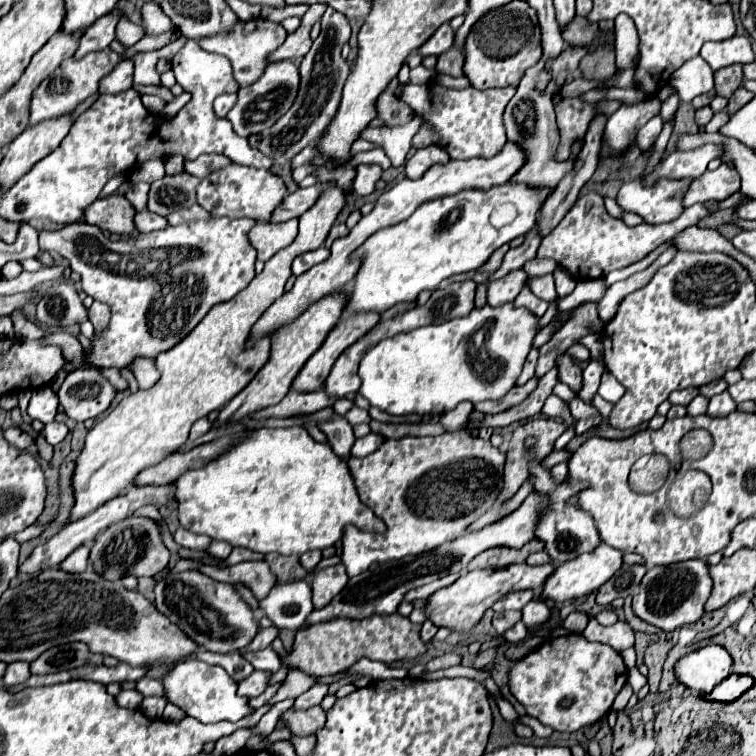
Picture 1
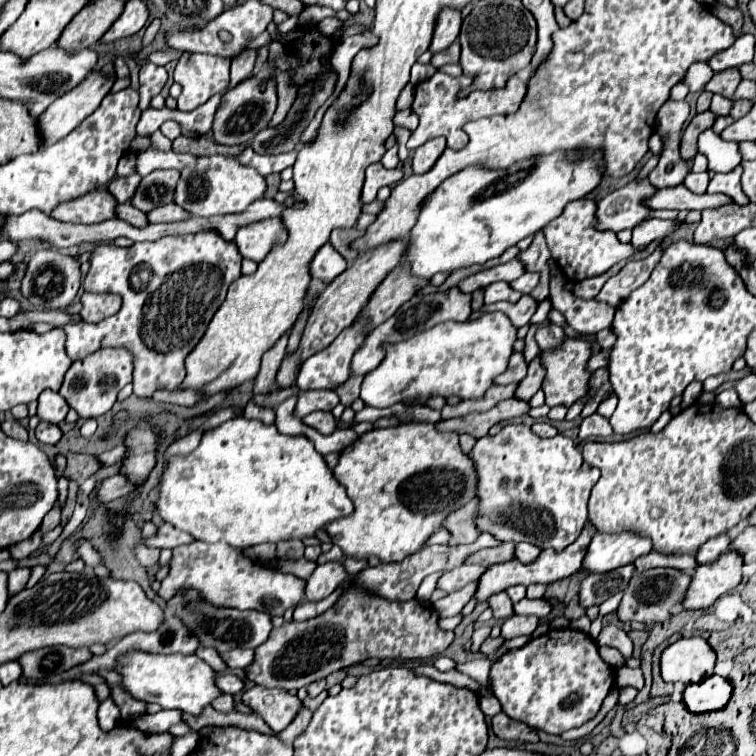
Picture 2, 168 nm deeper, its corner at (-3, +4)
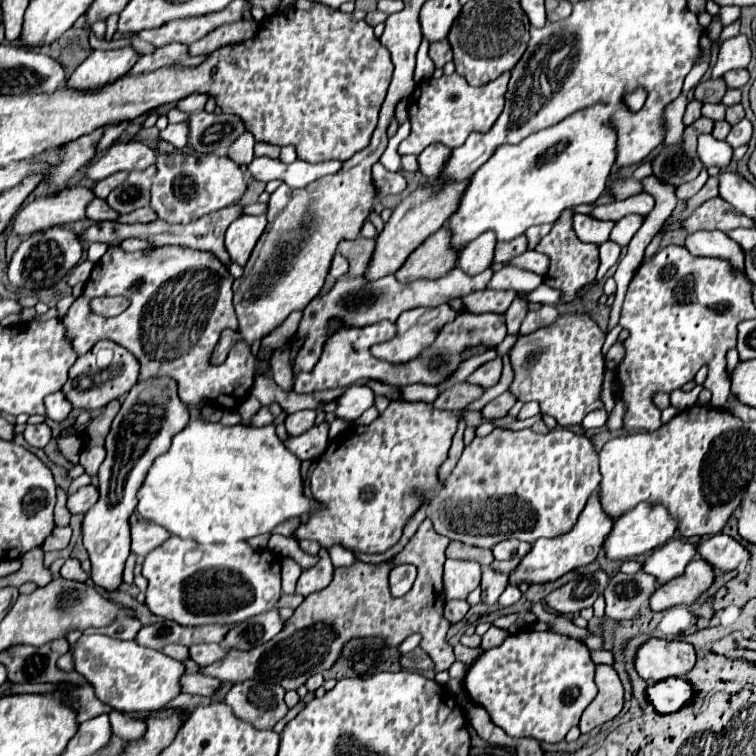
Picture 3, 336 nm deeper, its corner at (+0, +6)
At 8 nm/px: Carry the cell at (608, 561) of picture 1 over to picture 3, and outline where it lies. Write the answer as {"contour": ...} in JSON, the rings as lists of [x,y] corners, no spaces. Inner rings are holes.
{"contour":[[[639,504],[633,510],[629,510],[627,514],[623,514],[619,520],[615,520],[615,524],[611,528],[611,534],[603,542],[603,550],[605,550],[605,556],[609,560],[635,558],[635,556],[647,554],[647,552],[663,546],[663,542],[667,542],[667,540],[673,538],[675,530],[677,530],[677,524],[667,514],[667,510],[663,510],[663,506]]]}

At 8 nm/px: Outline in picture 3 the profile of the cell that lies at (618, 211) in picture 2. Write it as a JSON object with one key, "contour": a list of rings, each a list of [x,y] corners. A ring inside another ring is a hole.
{"contour":[[[575,214],[575,218],[573,218],[573,228],[575,228],[581,242],[603,244],[609,238],[613,226],[615,226],[615,222],[597,220],[589,214]]]}

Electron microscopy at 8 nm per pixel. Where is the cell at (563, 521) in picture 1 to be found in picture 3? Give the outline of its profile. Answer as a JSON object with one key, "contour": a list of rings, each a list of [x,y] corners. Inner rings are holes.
{"contour":[[[495,428],[489,436],[475,438],[465,446],[457,466],[445,480],[445,488],[431,500],[427,516],[439,534],[461,540],[479,548],[493,548],[495,544],[517,538],[533,544],[539,538],[555,538],[567,534],[575,526],[587,498],[601,482],[599,458],[587,436],[571,430],[551,430],[549,434],[535,434],[533,430]]]}

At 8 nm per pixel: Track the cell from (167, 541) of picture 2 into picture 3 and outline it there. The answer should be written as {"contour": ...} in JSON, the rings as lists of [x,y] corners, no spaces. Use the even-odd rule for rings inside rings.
{"contour":[[[139,520],[137,526],[131,528],[131,550],[139,556],[147,556],[151,550],[161,546],[171,534],[163,530],[163,526]]]}

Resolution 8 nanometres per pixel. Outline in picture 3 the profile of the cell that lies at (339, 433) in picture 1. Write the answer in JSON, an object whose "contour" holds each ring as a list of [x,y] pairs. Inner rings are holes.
{"contour":[[[299,410],[295,414],[289,414],[285,420],[285,428],[291,436],[299,436],[303,432],[307,432],[313,424],[315,424],[317,412],[315,410]]]}

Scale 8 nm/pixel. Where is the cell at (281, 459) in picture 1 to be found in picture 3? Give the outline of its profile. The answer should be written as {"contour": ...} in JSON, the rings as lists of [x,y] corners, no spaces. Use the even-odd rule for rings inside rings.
{"contour":[[[189,422],[173,436],[171,448],[157,456],[143,488],[139,490],[137,510],[143,518],[163,526],[175,536],[193,538],[201,544],[225,544],[225,540],[249,540],[259,534],[271,534],[273,528],[289,518],[313,514],[321,510],[321,502],[305,496],[301,478],[301,460],[285,448],[275,434],[275,422],[263,428],[255,426],[223,426],[213,422]]]}

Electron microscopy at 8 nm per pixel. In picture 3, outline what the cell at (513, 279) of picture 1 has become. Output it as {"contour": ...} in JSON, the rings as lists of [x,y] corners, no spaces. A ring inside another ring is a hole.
{"contour":[[[485,288],[485,290],[479,290],[479,292],[471,292],[469,296],[463,296],[463,304],[467,306],[469,312],[475,312],[475,314],[481,314],[481,312],[497,312],[497,314],[503,314],[513,298],[517,294],[513,290],[491,290],[491,288]]]}

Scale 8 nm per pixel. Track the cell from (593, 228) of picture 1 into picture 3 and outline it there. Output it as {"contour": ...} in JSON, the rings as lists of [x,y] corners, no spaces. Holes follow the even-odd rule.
{"contour":[[[573,208],[565,210],[559,220],[553,224],[551,232],[537,244],[537,252],[543,252],[551,258],[551,268],[545,276],[545,284],[551,288],[559,288],[565,298],[575,298],[577,290],[585,284],[589,284],[599,268],[599,246],[597,244],[587,244],[581,242],[573,230]]]}

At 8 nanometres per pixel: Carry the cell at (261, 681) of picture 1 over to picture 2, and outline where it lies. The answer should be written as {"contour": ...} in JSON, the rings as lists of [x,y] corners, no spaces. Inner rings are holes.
{"contour":[[[218,674],[218,690],[224,694],[240,694],[244,690],[244,682],[234,674]]]}

